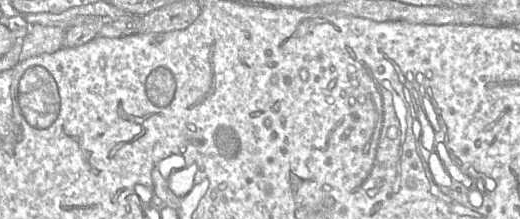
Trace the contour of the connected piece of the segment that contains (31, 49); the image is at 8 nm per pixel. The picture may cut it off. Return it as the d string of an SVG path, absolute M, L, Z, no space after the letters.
M34 24L23 39L20 61L63 48L66 29L57 26Z

